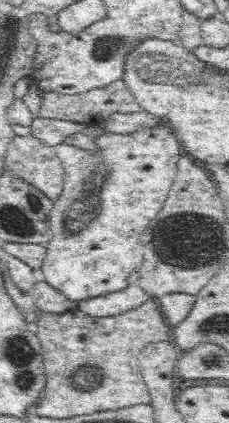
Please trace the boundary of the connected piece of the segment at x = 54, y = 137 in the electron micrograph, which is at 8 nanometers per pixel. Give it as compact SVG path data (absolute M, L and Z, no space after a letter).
M34 117L30 121L30 135L42 144L56 146L62 144L72 134L80 133L86 124Z

